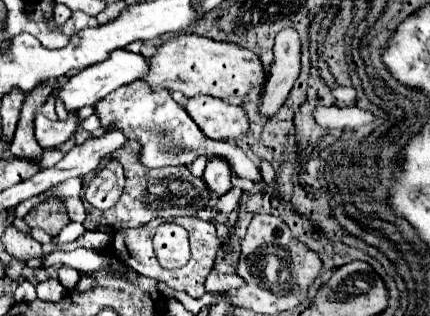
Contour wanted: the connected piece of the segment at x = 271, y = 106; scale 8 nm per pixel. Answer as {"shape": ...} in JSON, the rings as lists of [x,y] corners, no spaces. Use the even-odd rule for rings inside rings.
{"shape":[[[286,28],[276,36],[274,64],[268,68],[268,84],[262,96],[262,114],[274,116],[286,102],[300,74],[300,34],[296,28]]]}

